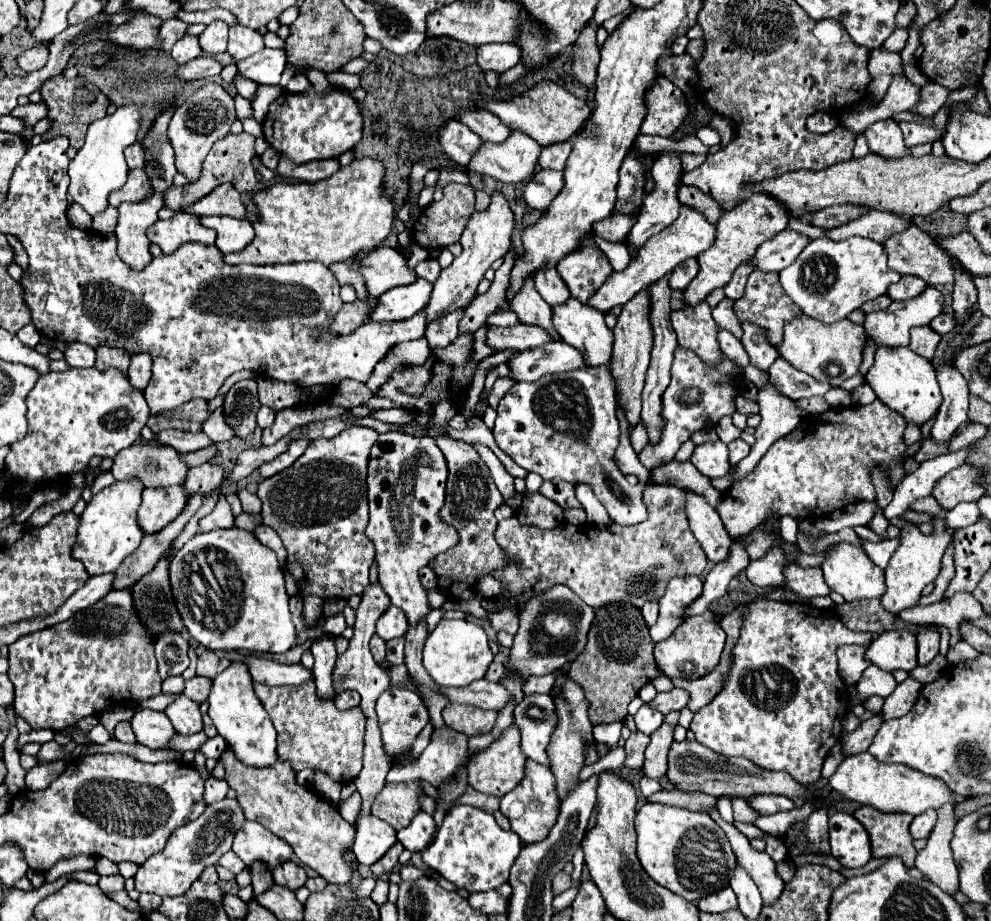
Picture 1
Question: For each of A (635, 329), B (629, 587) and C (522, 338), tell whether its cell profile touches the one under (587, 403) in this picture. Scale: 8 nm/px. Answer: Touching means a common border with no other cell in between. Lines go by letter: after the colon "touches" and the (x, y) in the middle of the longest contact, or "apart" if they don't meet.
A: touches (614, 385)
B: touches (646, 510)
C: apart

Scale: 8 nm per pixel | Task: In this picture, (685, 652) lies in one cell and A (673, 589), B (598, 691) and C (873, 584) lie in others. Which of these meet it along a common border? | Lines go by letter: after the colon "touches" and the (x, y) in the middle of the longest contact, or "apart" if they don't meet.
A: touches (673, 632)
B: touches (654, 659)
C: apart

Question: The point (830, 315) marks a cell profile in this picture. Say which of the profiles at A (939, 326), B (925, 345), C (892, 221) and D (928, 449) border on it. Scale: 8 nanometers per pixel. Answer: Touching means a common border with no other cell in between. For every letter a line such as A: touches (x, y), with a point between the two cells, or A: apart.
A: apart
B: apart
C: touches (852, 236)
D: apart

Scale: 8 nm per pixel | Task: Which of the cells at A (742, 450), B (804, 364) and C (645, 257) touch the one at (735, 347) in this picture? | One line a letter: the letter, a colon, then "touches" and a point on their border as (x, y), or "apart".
A: apart
B: apart
C: apart

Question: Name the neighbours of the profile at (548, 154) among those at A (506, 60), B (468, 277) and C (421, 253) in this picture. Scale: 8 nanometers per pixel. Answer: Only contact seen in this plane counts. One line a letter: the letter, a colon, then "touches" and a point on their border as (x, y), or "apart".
A: apart
B: apart
C: apart

